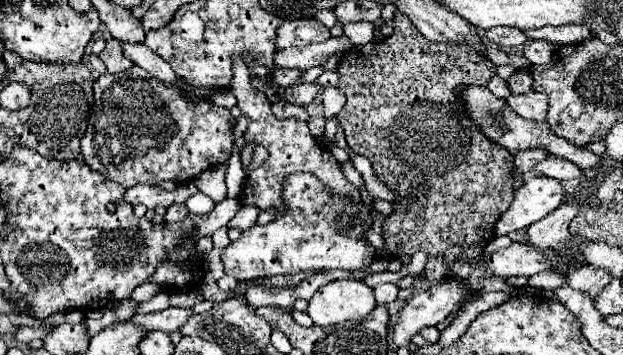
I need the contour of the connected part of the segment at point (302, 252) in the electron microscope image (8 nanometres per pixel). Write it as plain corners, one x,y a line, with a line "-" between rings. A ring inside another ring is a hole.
310,173
286,177
282,199
288,207
282,217
264,227
252,225
222,251
226,275
246,281
324,269
360,271
372,263
376,251
362,239
362,233
372,227
372,207
366,201
348,203
348,199
334,197

